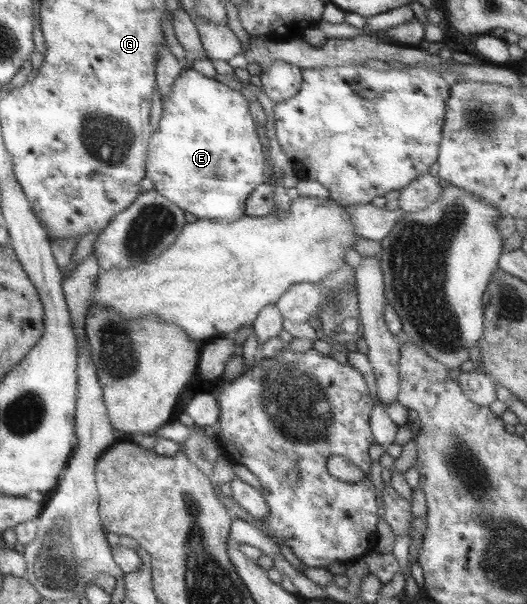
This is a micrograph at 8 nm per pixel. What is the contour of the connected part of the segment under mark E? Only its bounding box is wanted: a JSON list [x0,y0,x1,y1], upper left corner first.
[146,68,265,222]

